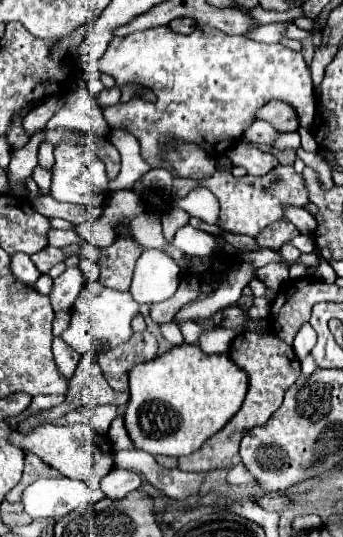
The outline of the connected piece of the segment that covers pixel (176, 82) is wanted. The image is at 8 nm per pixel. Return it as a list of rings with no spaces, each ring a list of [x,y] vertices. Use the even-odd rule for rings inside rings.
[[[198,26],[190,36],[172,32],[170,28],[148,28],[142,32],[128,34],[124,38],[112,38],[98,66],[104,74],[110,74],[116,80],[116,86],[136,84],[154,90],[158,98],[156,102],[148,102],[140,96],[134,96],[126,104],[120,102],[104,110],[104,118],[112,130],[116,128],[126,130],[140,140],[142,156],[154,168],[164,166],[164,160],[160,158],[160,150],[162,144],[170,140],[194,142],[202,146],[208,154],[214,154],[216,150],[216,154],[222,156],[228,148],[232,148],[240,140],[242,132],[254,122],[254,112],[270,100],[282,100],[288,102],[292,108],[296,108],[300,128],[310,128],[314,122],[314,110],[316,110],[314,88],[312,88],[308,64],[304,62],[302,54],[292,52],[282,44],[258,44],[248,38],[228,36],[210,26],[202,26],[202,28]]]

